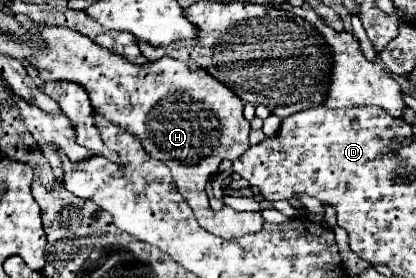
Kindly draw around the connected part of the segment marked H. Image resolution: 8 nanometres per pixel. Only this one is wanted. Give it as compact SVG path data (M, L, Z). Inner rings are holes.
M40 26L40 32L46 46L25 55L36 58L39 77L43 81L66 80L84 86L98 114L138 136L144 150L172 170L172 178L184 200L192 206L198 224L222 238L238 238L262 230L264 218L258 212L236 212L232 208L214 212L206 202L202 204L202 184L220 164L218 158L234 161L250 148L250 122L242 114L244 102L230 88L210 78L206 70L190 70L170 56L146 68L128 62L70 28ZM200 158L204 162L208 158L206 170L200 170Z

